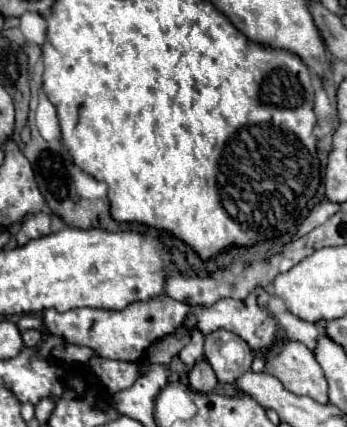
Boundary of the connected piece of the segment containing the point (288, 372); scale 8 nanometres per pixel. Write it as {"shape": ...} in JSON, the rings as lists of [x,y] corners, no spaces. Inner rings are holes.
{"shape":[[[286,342],[280,352],[266,358],[266,372],[276,376],[286,390],[328,404],[328,384],[314,354],[302,342]]]}

